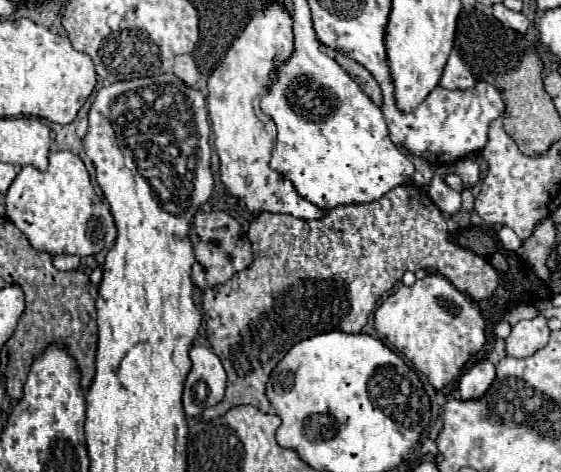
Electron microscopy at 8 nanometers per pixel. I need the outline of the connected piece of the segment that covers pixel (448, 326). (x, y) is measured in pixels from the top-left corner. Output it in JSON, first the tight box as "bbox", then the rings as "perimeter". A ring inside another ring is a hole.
{"bbox":[374,275,486,389],"perimeter":[[[426,275],[424,279],[418,279],[412,287],[408,285],[400,285],[396,293],[392,293],[374,313],[374,329],[380,337],[386,337],[386,341],[396,347],[408,361],[412,361],[412,365],[424,373],[430,381],[430,385],[434,389],[442,389],[444,385],[448,385],[450,381],[458,379],[464,365],[482,349],[484,341],[486,341],[486,333],[482,335],[484,329],[484,317],[478,309],[478,305],[466,297],[464,293],[460,293],[458,289],[454,289],[454,285],[442,277],[442,275]],[[440,299],[448,299],[454,305],[458,305],[458,313],[452,313],[450,309],[440,305]]]}

